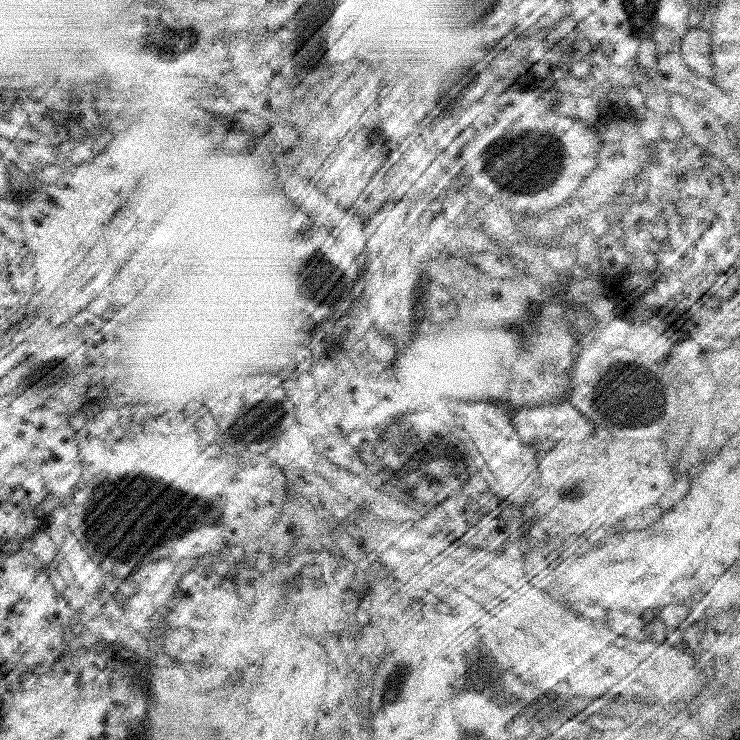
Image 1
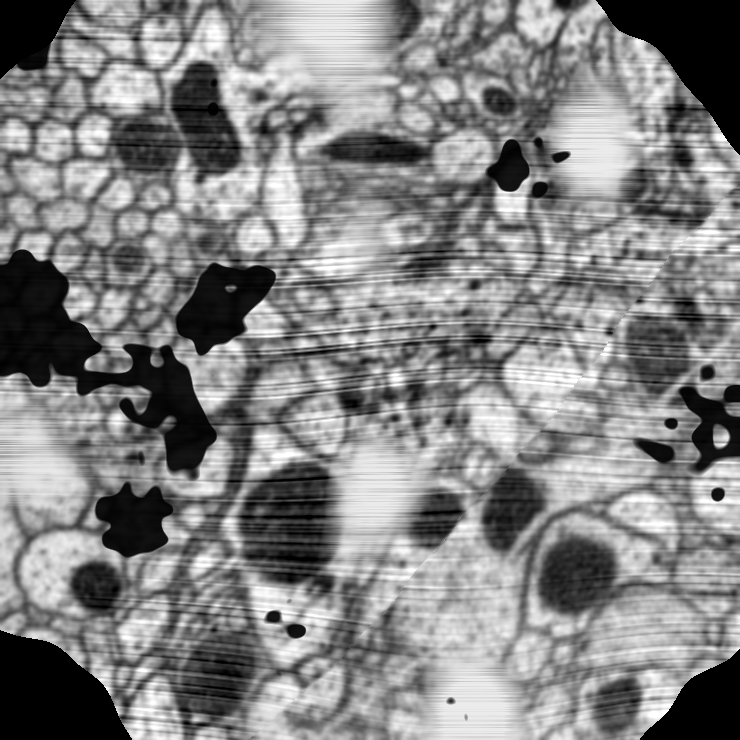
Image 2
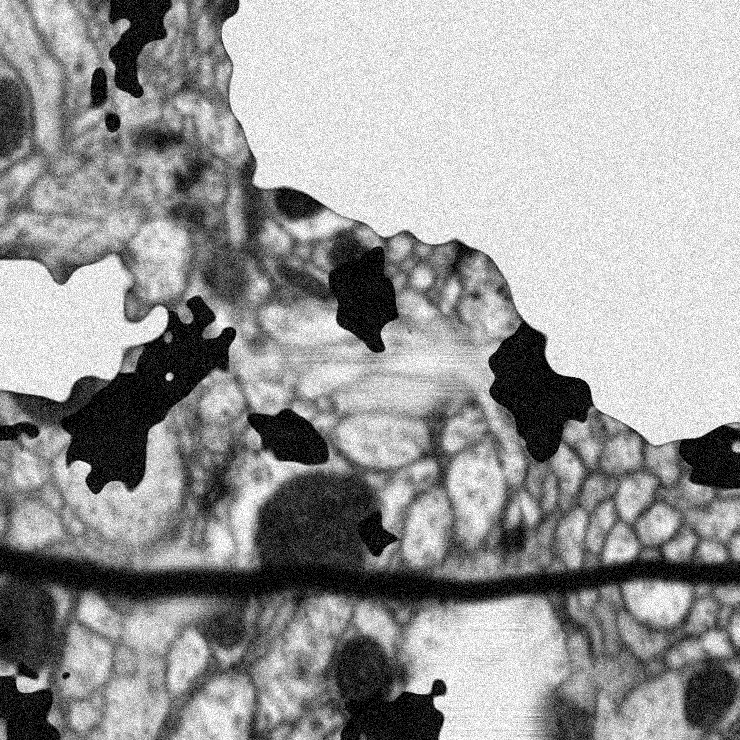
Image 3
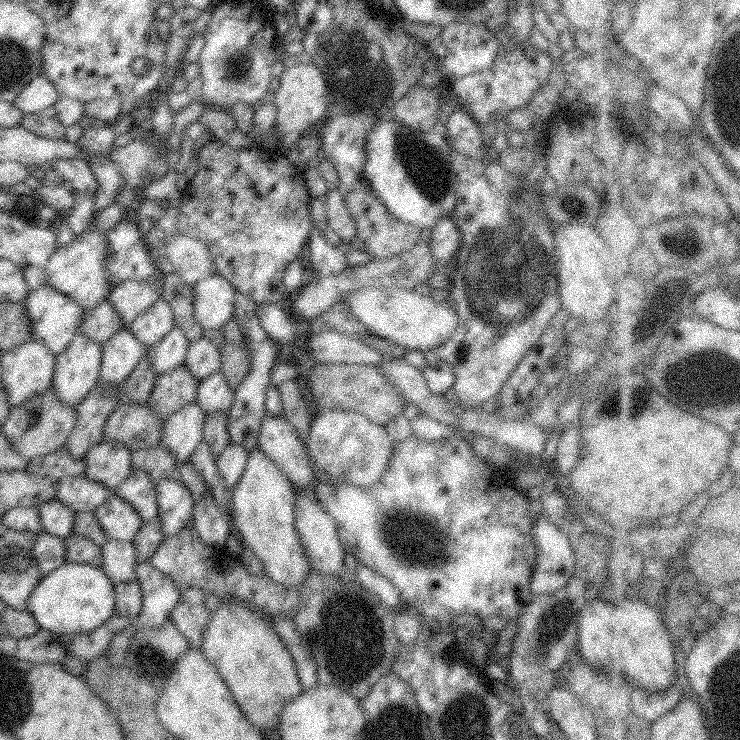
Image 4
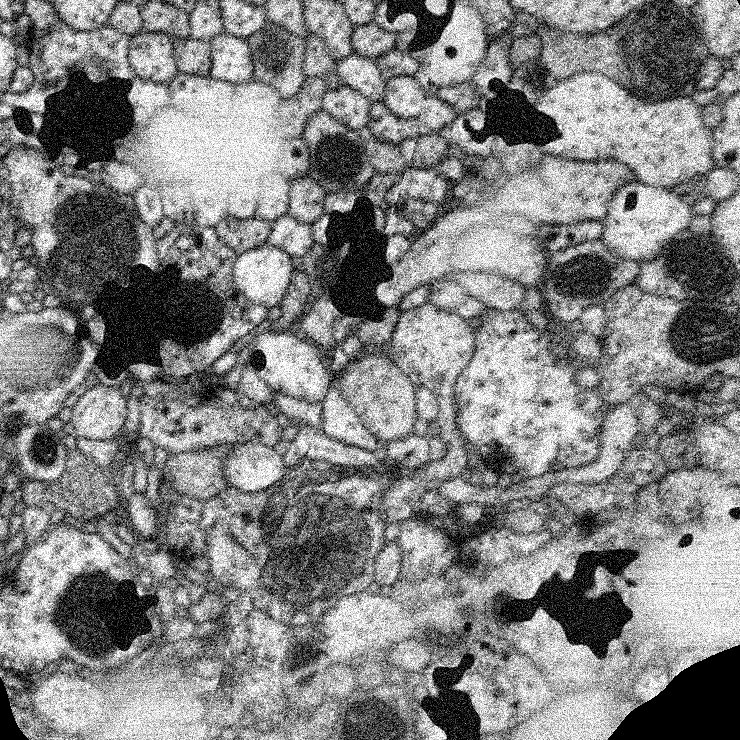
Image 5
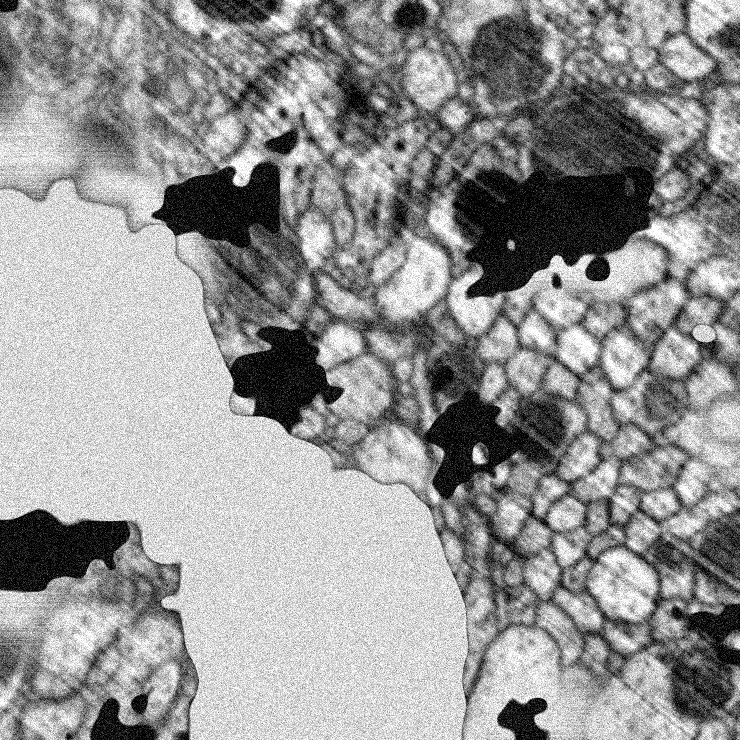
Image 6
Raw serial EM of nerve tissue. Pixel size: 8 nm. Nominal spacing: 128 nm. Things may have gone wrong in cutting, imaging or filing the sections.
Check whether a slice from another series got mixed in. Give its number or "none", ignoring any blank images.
1

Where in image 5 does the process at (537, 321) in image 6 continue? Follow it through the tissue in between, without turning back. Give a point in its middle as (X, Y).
(274, 203)

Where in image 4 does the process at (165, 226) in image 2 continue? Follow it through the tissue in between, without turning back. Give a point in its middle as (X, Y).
(158, 322)

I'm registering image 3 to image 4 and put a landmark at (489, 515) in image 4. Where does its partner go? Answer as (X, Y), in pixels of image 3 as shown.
(240, 509)

